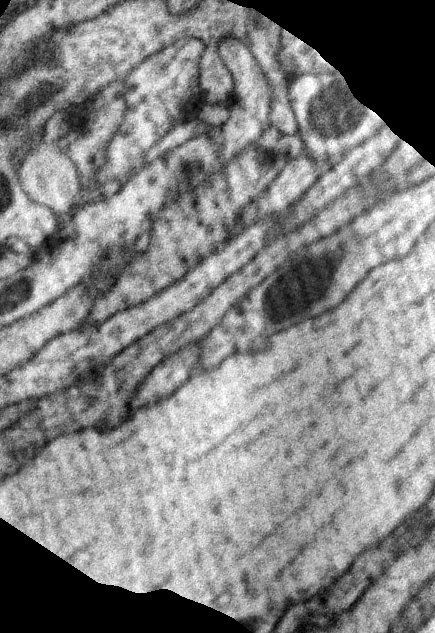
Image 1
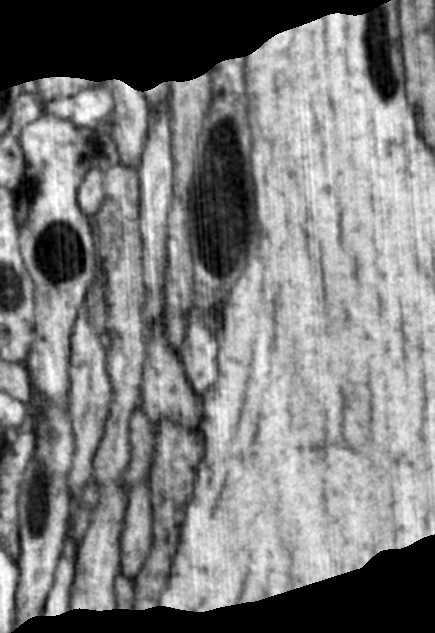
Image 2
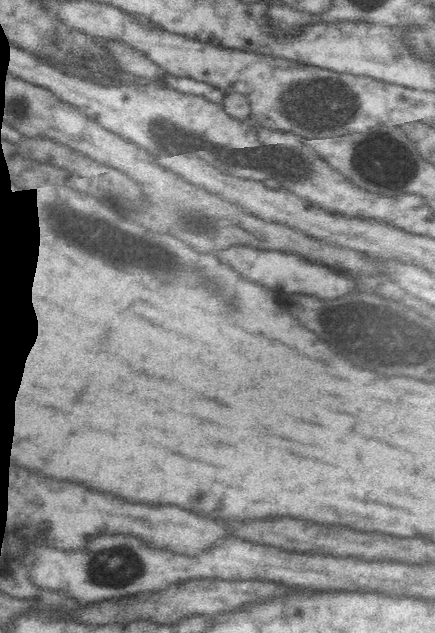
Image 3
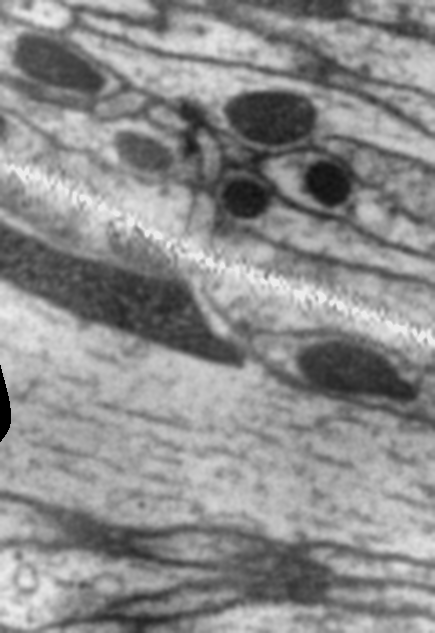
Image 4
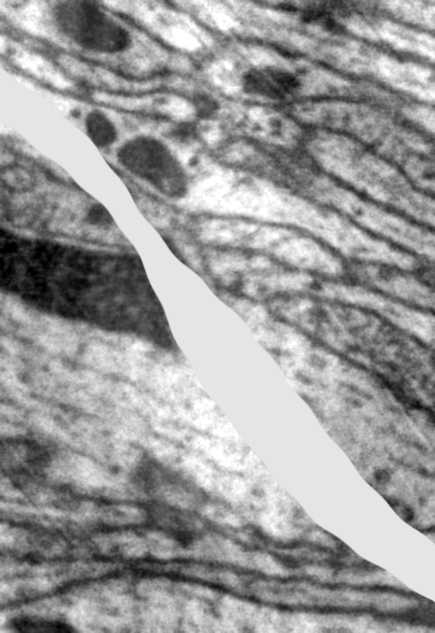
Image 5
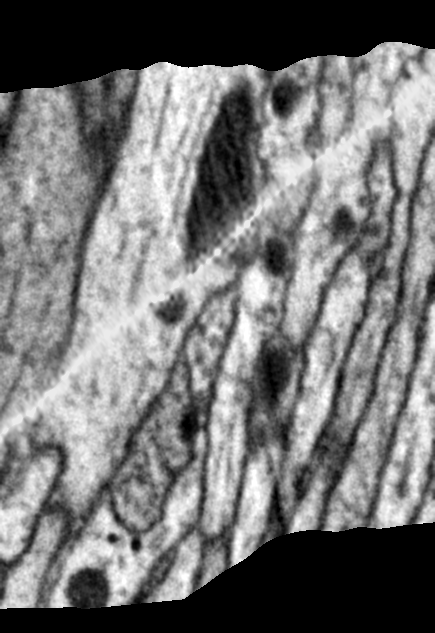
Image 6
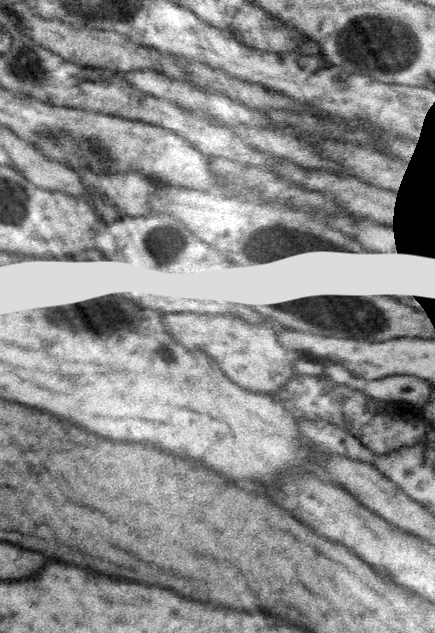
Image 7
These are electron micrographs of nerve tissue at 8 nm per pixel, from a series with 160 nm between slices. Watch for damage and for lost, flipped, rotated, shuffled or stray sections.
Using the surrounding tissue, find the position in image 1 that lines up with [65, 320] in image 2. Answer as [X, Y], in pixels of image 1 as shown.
[139, 219]

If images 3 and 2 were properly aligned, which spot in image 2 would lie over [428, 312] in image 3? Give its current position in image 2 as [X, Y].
[186, 159]

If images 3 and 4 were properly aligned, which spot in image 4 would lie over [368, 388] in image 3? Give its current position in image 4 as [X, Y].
[327, 414]

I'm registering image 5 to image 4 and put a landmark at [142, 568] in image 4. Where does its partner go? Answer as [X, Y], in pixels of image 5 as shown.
[89, 548]

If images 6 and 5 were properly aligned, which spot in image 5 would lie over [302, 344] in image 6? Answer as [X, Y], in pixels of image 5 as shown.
[269, 194]

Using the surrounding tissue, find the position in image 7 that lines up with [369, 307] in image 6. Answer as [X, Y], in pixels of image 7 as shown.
[227, 151]

